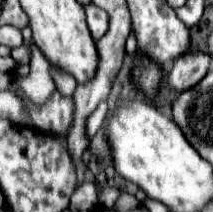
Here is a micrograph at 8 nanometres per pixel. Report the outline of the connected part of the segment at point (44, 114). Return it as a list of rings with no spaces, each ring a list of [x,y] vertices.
[[[17,91],[17,97],[25,107],[29,127],[39,129],[43,133],[57,133],[63,137],[69,135],[75,111],[73,97],[63,97],[59,91],[53,91],[43,105],[35,105],[21,91]]]

